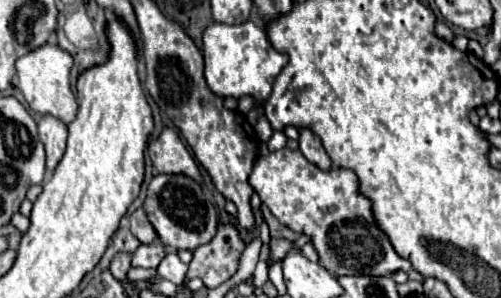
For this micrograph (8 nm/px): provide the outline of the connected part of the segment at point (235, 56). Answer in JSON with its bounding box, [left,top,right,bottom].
[204,21,286,103]

